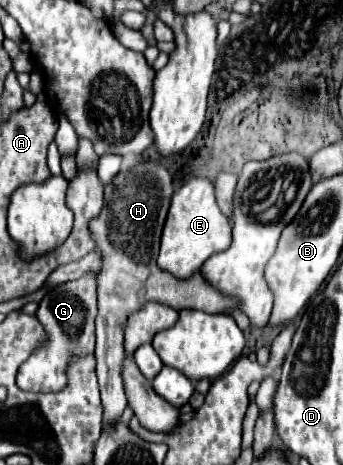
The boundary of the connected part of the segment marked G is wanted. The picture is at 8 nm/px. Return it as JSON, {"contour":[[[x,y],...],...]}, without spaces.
{"contour":[[[84,275],[76,281],[54,287],[38,303],[36,317],[48,333],[48,341],[32,353],[32,357],[22,363],[18,371],[18,387],[22,391],[60,391],[66,385],[66,367],[72,357],[94,353],[94,319],[96,319],[96,277]]]}

